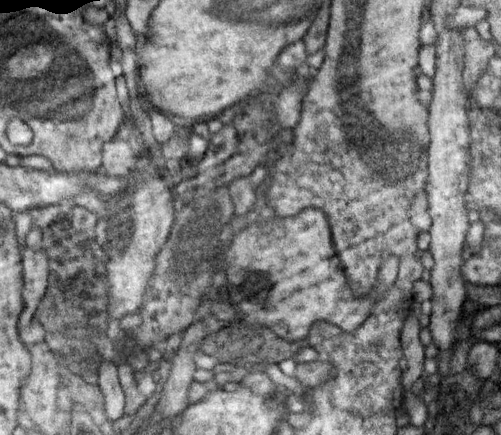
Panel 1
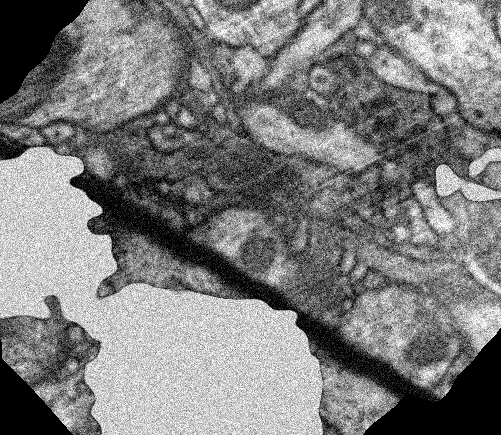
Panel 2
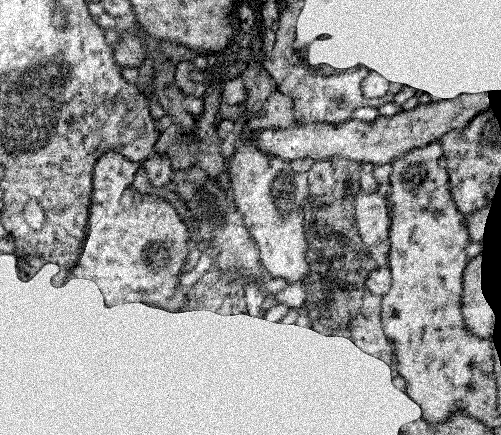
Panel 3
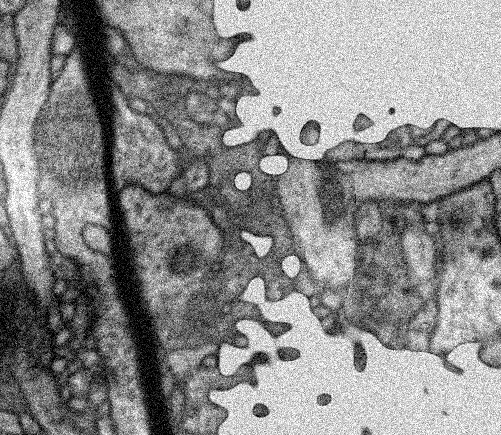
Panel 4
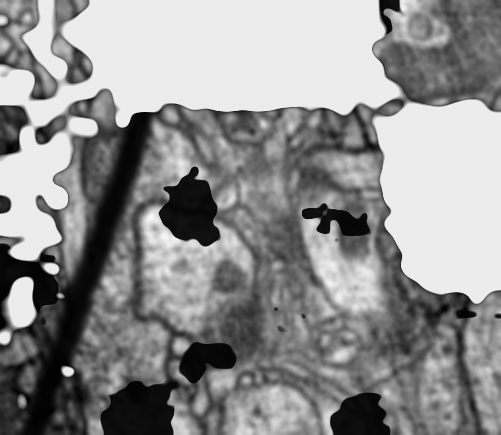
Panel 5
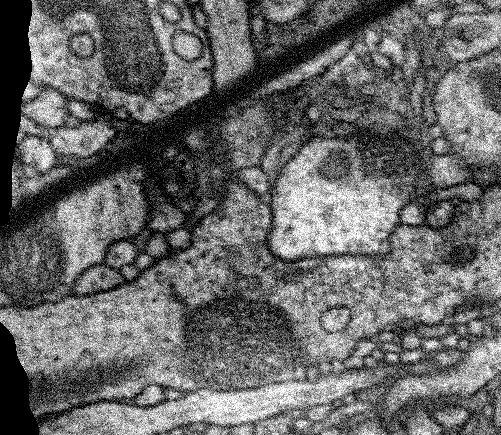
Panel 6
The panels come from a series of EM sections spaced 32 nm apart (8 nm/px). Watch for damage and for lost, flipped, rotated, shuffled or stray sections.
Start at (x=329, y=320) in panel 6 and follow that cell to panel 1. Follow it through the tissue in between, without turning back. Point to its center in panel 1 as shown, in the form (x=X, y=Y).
(x=289, y=275)

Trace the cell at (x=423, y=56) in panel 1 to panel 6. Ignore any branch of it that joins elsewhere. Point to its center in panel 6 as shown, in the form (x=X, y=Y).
(x=153, y=396)

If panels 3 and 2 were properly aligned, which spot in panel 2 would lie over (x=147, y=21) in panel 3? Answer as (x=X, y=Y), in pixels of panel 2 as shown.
(x=95, y=125)

